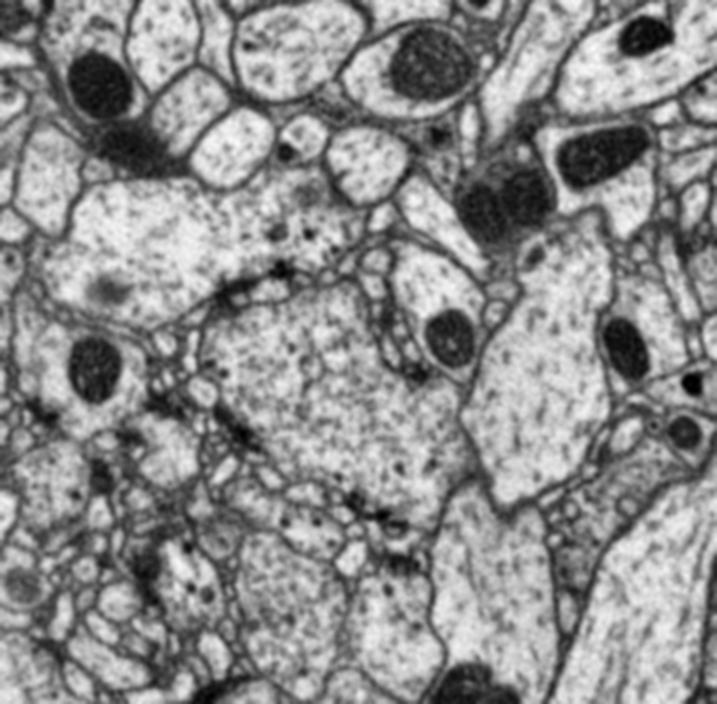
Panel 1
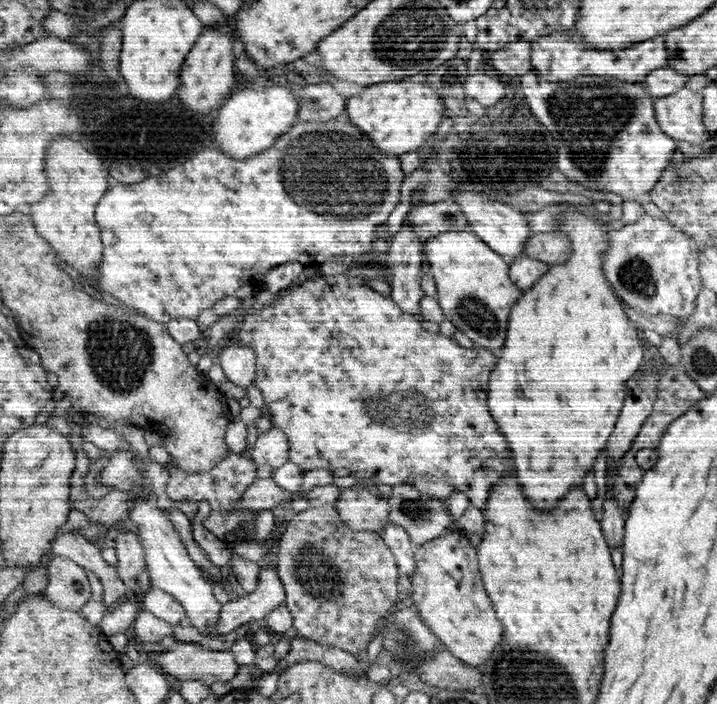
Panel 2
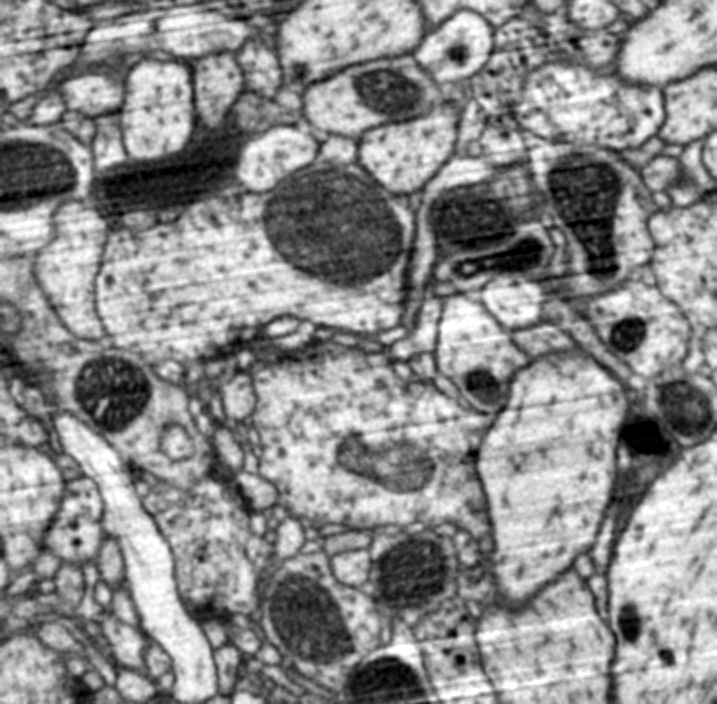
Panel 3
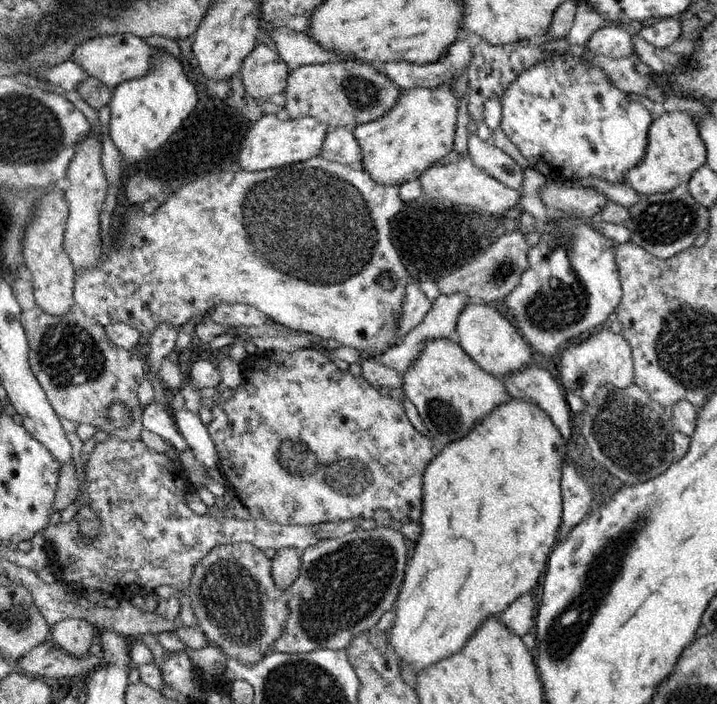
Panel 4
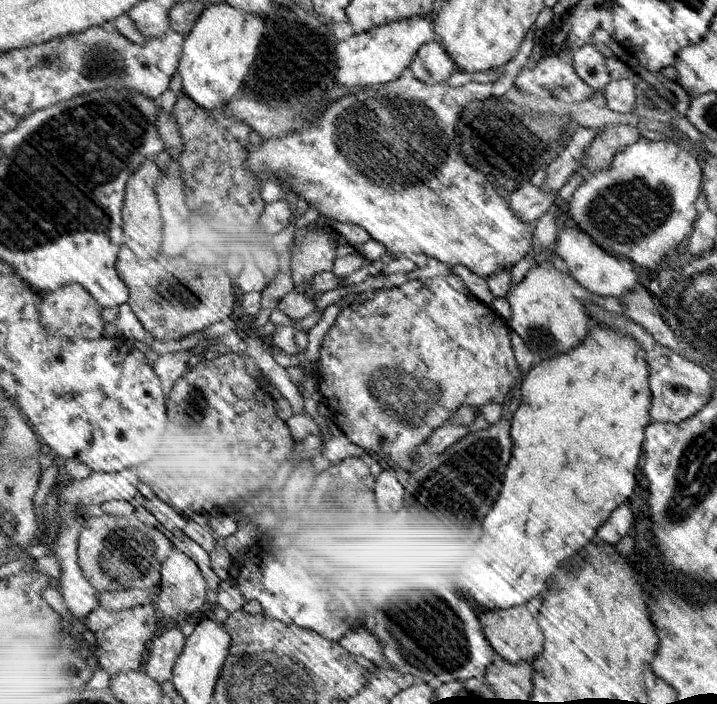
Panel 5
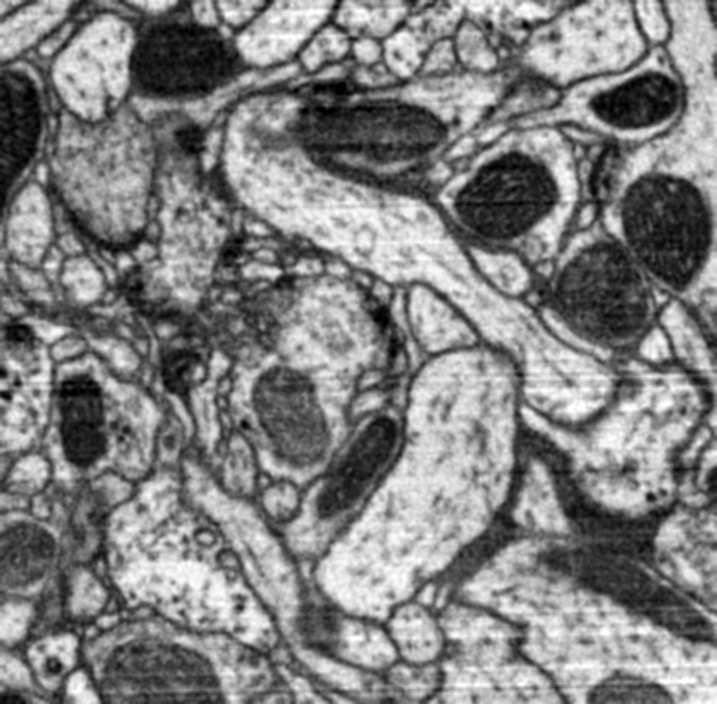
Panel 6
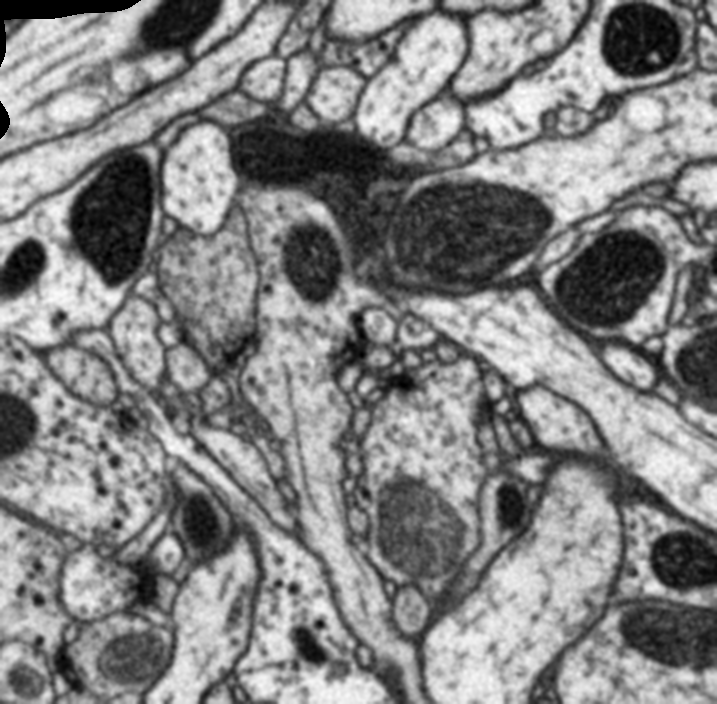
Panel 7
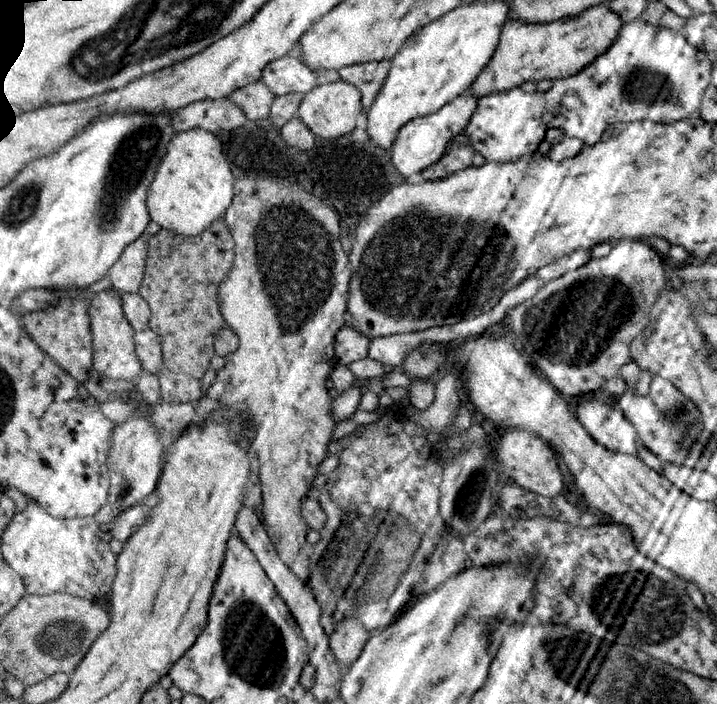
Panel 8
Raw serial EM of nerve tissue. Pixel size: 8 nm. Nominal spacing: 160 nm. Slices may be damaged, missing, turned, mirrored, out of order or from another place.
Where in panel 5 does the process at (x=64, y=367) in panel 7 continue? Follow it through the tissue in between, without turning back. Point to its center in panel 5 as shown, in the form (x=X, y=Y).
(x=71, y=312)

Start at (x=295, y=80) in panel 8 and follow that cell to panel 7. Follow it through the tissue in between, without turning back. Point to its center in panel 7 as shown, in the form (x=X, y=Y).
(x=264, y=81)

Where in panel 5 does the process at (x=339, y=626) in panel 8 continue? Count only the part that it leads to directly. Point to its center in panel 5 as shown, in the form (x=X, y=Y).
(x=389, y=492)

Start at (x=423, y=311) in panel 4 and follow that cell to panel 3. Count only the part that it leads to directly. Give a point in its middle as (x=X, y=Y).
(x=424, y=339)

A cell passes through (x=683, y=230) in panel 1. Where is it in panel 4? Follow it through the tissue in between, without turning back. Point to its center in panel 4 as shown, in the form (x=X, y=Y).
(x=707, y=187)

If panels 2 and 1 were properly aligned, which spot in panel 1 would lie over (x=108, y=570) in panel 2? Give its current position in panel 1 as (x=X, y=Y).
(x=60, y=570)

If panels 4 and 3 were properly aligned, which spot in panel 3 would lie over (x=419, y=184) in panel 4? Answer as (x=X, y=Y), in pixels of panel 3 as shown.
(x=435, y=170)

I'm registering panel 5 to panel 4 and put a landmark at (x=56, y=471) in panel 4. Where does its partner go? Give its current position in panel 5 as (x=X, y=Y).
(x=153, y=403)

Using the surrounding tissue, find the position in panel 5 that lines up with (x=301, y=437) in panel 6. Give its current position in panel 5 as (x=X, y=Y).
(x=412, y=444)

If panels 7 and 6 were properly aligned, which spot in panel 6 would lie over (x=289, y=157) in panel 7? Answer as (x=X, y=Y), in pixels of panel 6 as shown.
(x=183, y=62)

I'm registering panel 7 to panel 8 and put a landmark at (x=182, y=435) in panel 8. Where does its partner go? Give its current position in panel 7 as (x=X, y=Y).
(x=217, y=440)

